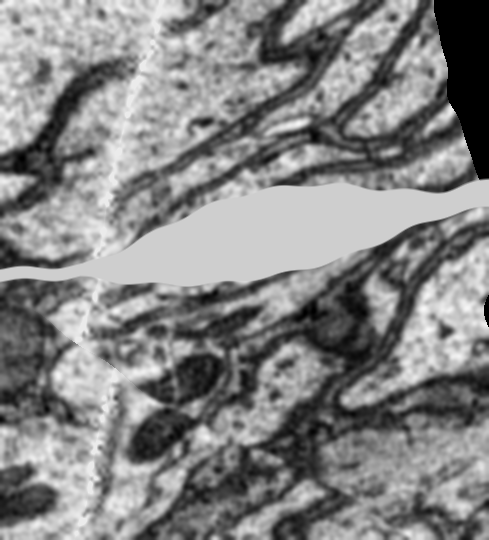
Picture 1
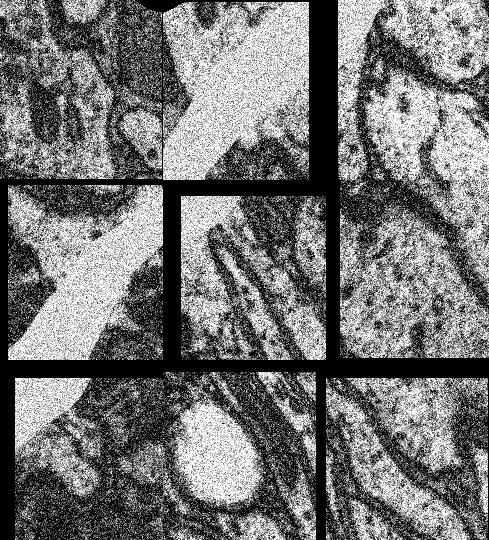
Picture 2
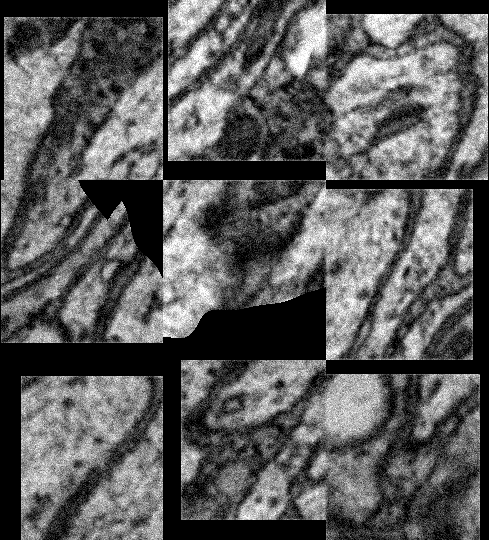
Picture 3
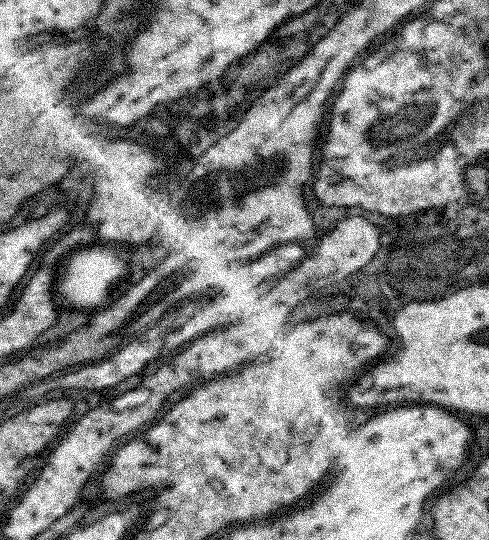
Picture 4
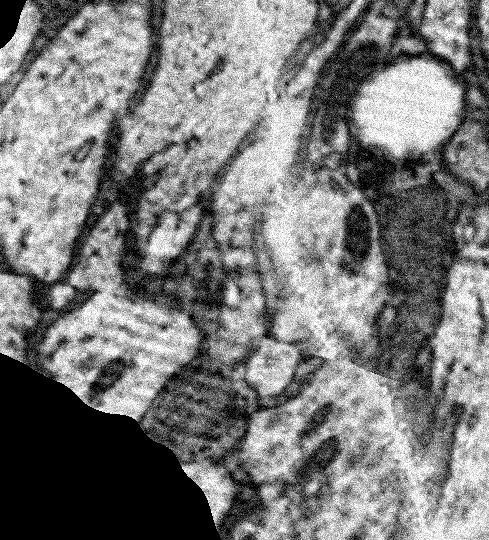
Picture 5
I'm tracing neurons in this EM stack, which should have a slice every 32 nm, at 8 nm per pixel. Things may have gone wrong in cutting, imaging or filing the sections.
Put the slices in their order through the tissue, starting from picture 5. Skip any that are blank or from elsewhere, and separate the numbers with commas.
5, 2, 3, 4, 1

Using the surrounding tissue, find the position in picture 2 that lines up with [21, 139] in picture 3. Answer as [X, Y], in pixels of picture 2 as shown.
[14, 207]

